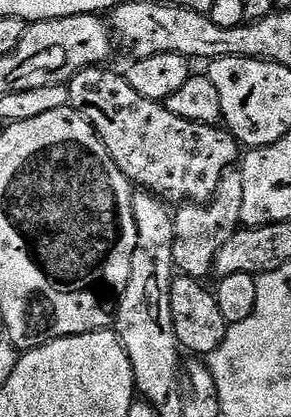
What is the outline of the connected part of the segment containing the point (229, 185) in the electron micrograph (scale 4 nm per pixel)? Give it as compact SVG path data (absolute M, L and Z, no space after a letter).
M232 167L223 174L210 201L183 203L174 210L175 234L171 260L182 276L203 279L206 273L214 270L217 251L221 251L221 247L225 247L225 243L229 243L229 239L241 227L241 198L244 196L243 174L238 168Z

